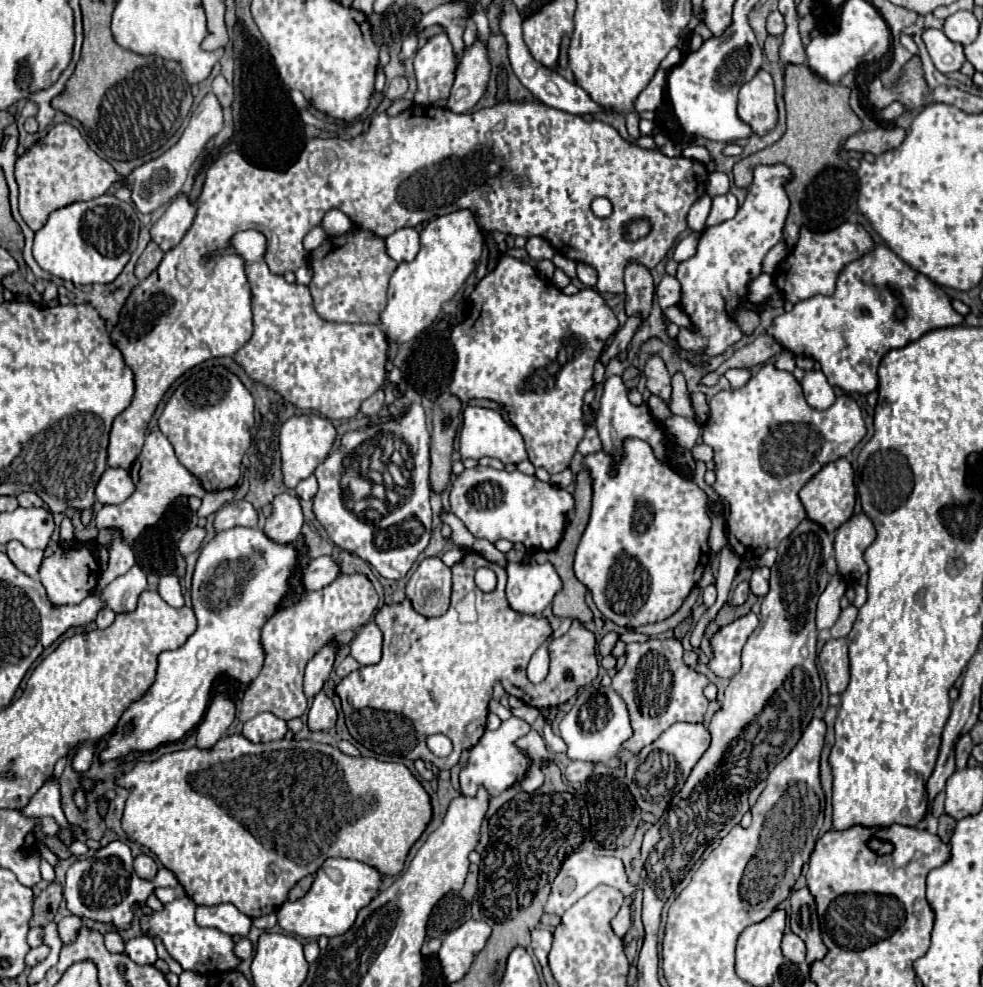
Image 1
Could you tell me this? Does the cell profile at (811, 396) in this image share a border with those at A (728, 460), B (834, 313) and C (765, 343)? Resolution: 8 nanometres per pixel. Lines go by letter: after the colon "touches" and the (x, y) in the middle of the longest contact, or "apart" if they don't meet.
A: touches (810, 405)
B: touches (826, 377)
C: apart

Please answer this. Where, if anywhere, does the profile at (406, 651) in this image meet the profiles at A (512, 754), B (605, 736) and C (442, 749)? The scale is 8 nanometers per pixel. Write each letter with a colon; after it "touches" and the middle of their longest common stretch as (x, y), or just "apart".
A: touches (478, 740)
B: touches (579, 692)
C: touches (430, 749)

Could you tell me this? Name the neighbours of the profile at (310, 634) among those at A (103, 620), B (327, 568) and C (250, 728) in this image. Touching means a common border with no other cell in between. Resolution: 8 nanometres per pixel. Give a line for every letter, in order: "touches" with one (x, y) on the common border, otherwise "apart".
A: apart
B: touches (325, 585)
C: touches (270, 713)

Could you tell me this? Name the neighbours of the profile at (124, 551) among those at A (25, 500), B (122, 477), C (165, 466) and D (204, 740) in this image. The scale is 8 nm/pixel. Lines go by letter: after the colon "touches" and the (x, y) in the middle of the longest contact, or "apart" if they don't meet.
A: apart
B: apart
C: touches (119, 534)
D: apart

